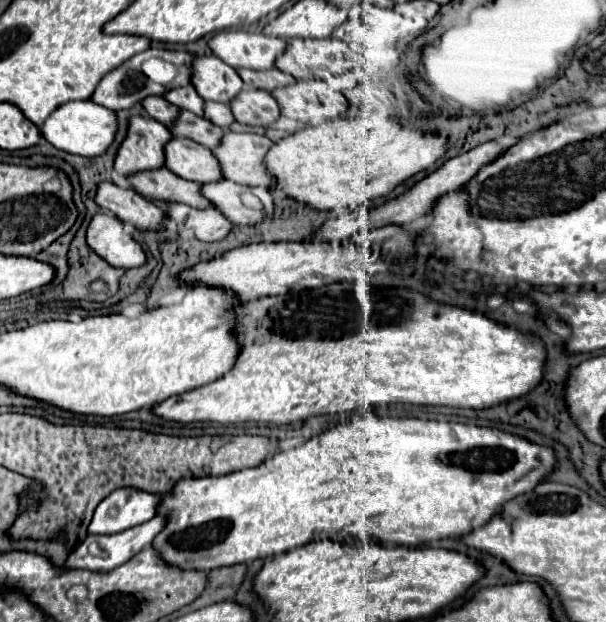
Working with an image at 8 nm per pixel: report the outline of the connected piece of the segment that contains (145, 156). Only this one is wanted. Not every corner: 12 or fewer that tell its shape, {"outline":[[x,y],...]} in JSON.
{"outline":[[132,116],[118,148],[124,178],[164,166],[172,132],[154,118]]}

